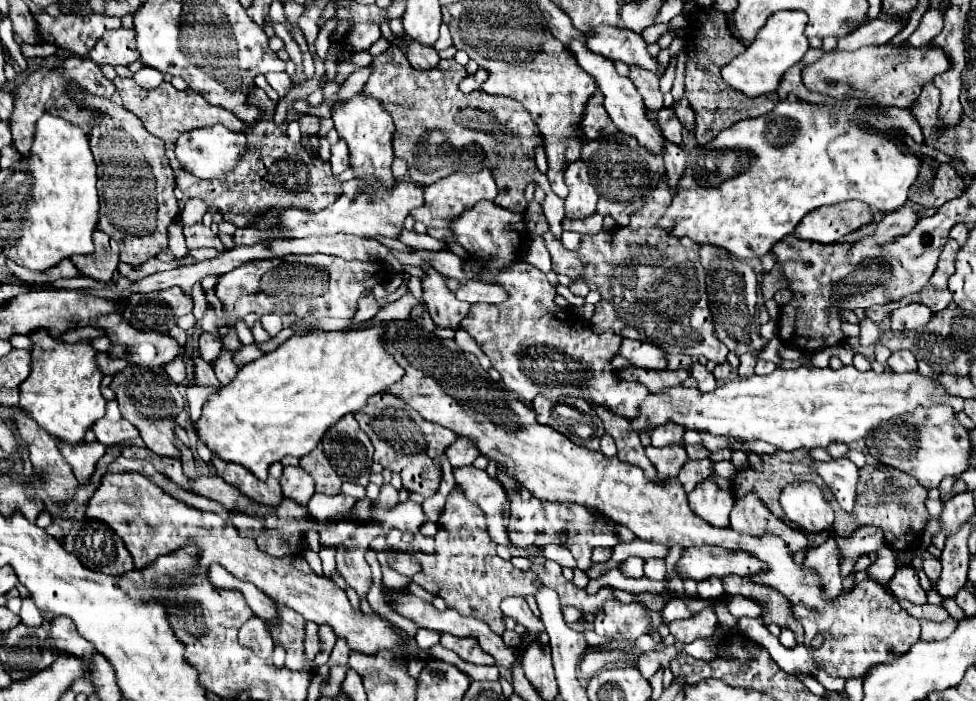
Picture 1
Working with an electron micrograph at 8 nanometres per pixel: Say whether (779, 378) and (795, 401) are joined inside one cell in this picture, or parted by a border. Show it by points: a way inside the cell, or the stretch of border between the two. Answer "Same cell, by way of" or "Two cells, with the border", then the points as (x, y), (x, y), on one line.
Same cell, by way of (778, 394)

